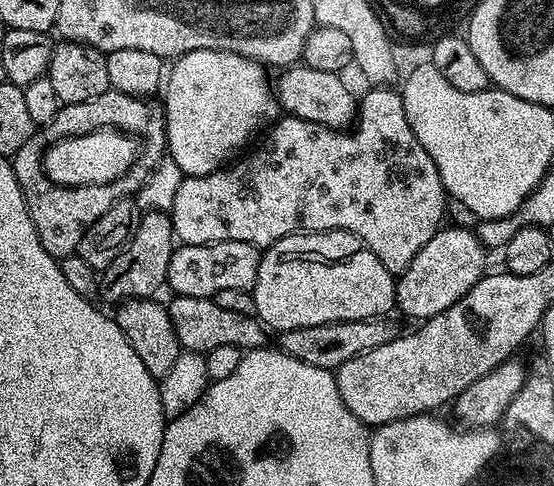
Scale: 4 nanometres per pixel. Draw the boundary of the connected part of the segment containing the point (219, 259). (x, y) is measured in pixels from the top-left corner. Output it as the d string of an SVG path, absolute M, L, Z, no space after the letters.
M225 240L219 244L182 244L175 247L172 262L168 262L166 284L174 296L191 296L201 300L212 298L220 290L250 290L256 282L256 270L260 270L262 252L257 244Z

